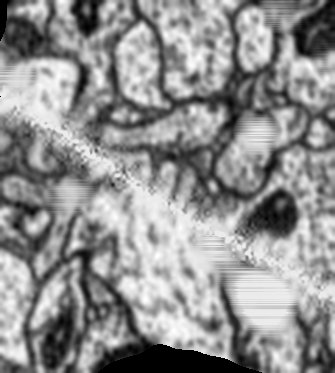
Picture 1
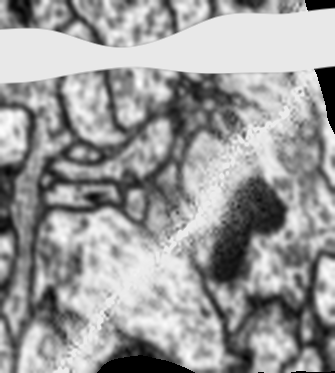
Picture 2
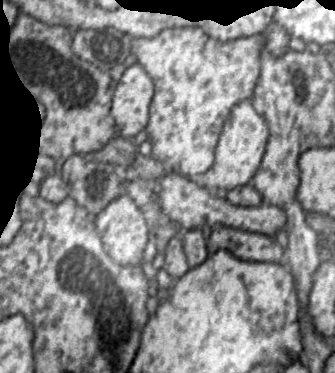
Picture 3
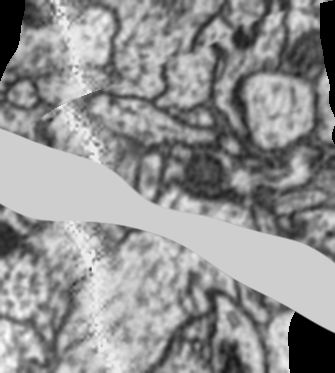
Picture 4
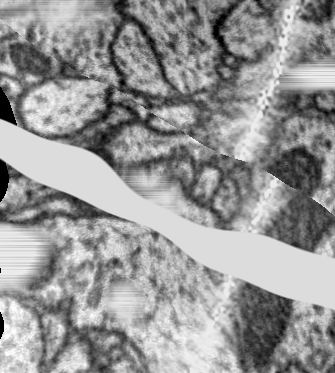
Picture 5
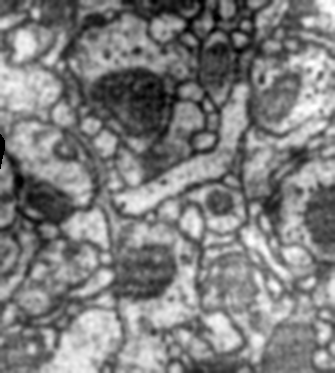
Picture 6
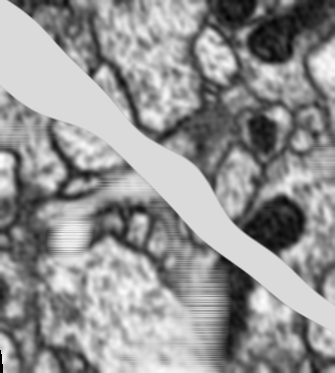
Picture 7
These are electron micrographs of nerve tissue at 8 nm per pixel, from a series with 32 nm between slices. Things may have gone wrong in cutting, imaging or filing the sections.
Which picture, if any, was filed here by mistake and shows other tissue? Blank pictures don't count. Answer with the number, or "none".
6

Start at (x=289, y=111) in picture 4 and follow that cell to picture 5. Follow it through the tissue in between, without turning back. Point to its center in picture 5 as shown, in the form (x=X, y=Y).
(x=63, y=106)

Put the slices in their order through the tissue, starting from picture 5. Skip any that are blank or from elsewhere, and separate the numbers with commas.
5, 7, 3, 2, 1, 4

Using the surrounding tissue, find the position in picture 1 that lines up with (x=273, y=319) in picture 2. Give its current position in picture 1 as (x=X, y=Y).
(x=282, y=336)

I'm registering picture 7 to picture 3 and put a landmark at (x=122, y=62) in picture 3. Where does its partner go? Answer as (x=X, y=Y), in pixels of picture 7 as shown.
(x=221, y=23)

